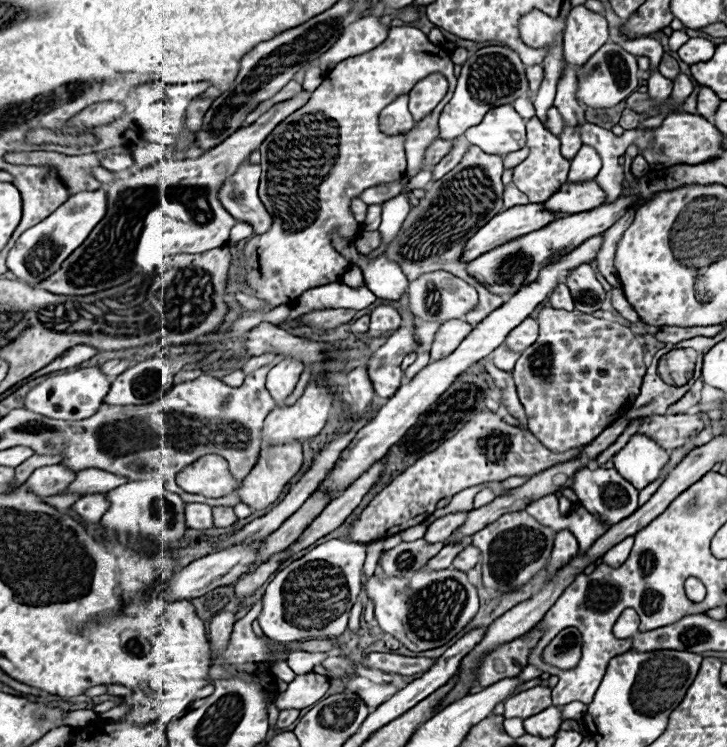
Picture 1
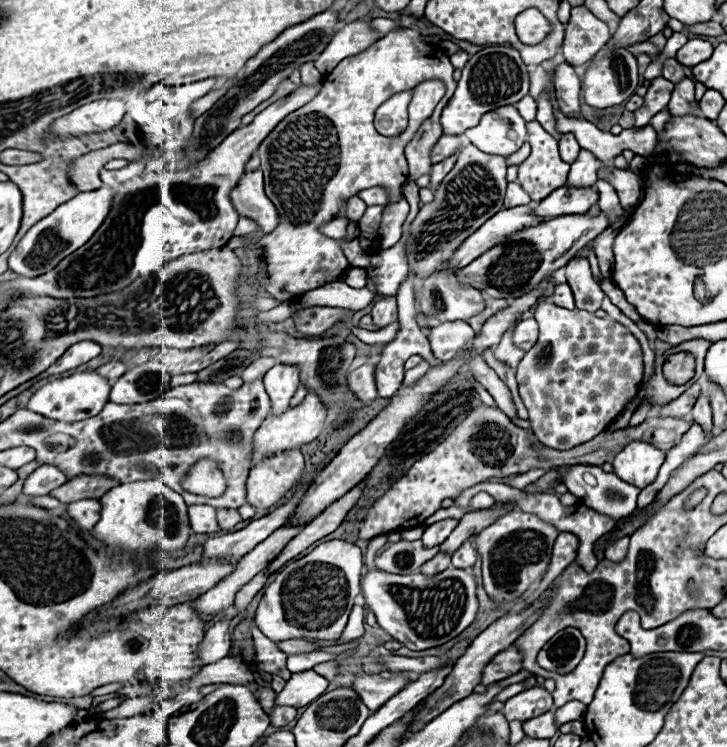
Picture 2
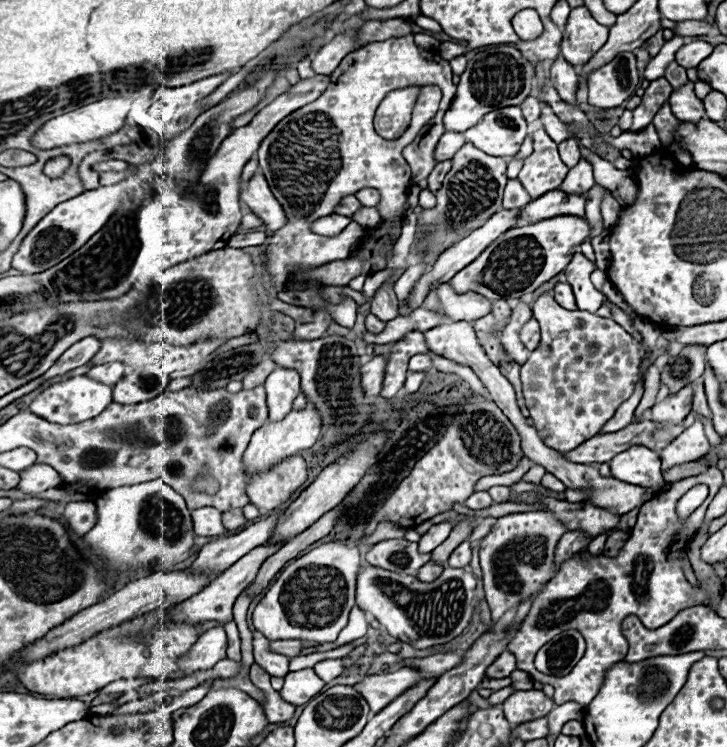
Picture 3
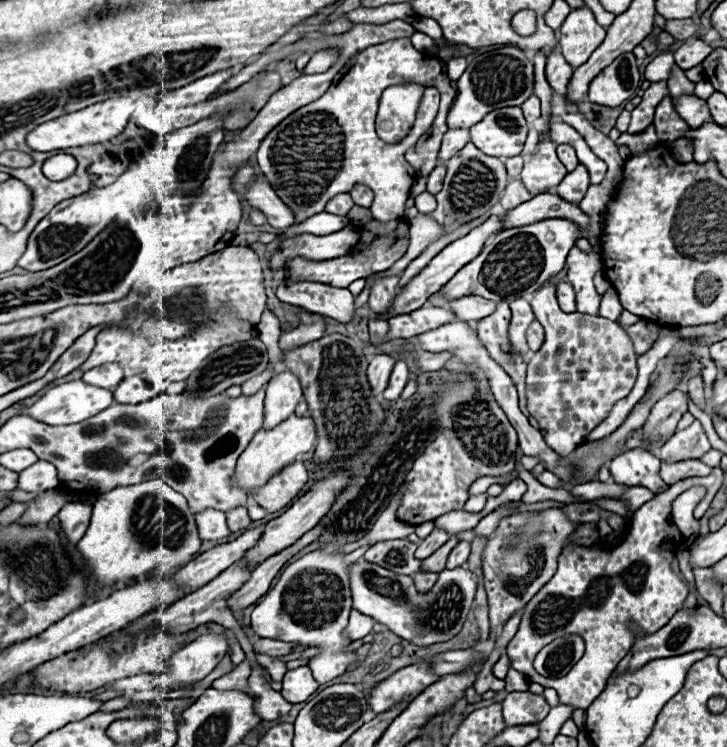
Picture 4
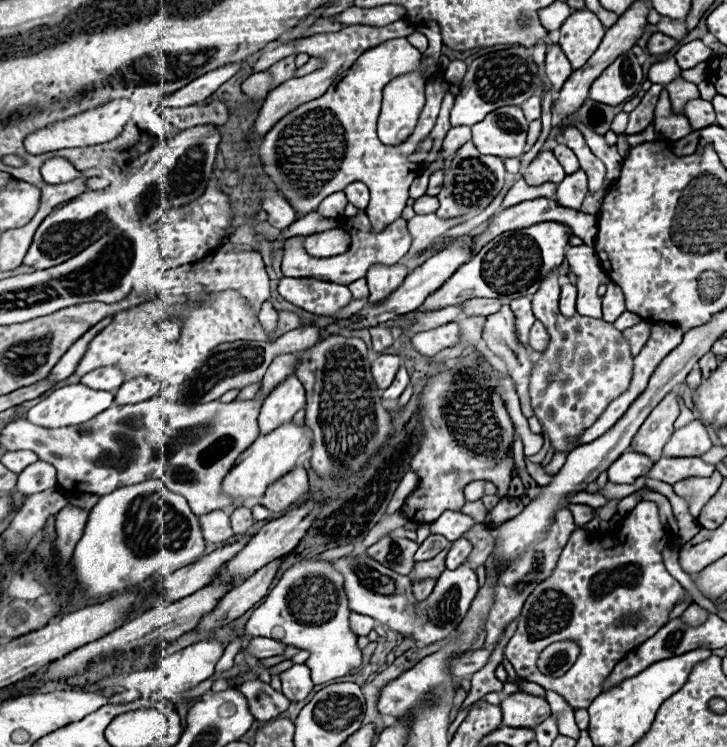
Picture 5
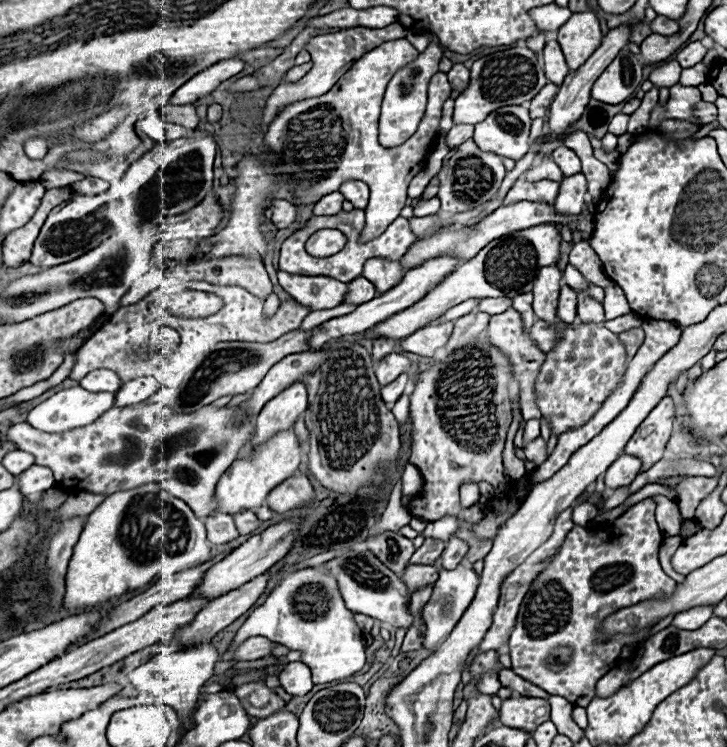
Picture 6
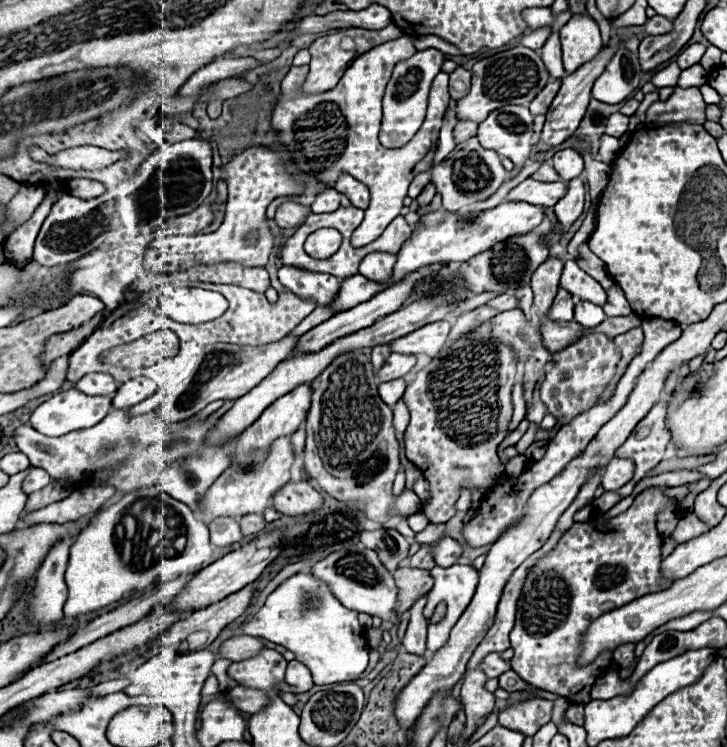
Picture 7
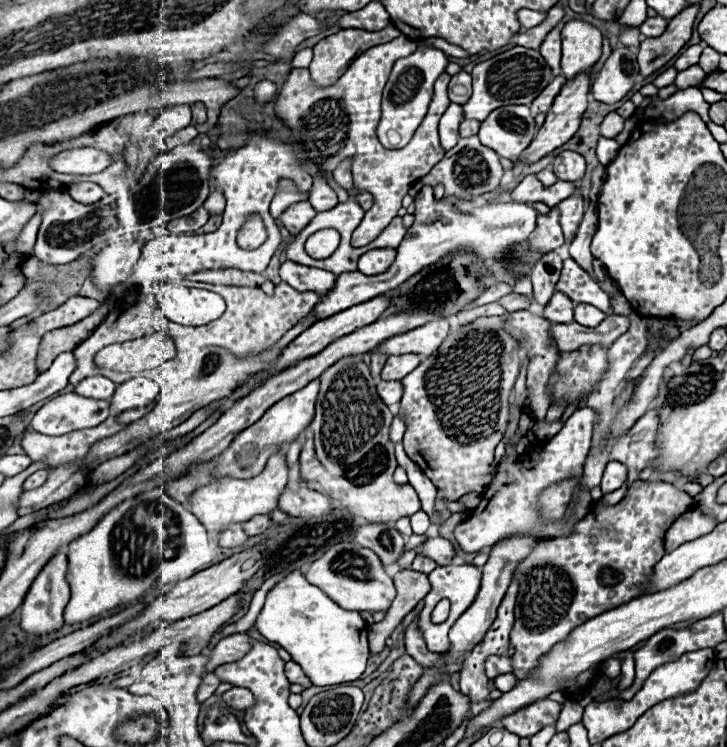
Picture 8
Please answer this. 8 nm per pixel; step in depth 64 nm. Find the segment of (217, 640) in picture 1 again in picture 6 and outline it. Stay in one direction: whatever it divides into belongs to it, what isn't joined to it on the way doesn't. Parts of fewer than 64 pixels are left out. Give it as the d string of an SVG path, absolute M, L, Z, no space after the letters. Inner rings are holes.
M198 644L198 646L186 648L182 652L168 654L168 656L158 654L150 662L132 670L128 674L128 680L136 690L152 694L156 702L164 702L164 704L172 706L178 712L180 720L182 722L186 720L190 724L190 716L198 702L198 690L214 674L214 666L218 660L220 660L220 654L212 644Z

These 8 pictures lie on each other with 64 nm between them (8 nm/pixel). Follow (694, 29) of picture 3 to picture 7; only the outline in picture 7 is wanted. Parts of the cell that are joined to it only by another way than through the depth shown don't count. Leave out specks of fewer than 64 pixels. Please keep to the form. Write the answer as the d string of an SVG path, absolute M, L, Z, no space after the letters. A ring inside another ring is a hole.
M654 16L654 18L650 18L644 26L646 26L646 32L648 32L650 36L660 36L660 34L672 32L672 20L668 20L668 18L664 18L664 16Z

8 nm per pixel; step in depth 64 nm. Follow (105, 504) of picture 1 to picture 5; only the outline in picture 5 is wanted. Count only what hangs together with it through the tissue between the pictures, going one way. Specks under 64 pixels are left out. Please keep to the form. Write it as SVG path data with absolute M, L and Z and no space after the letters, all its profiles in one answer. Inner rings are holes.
M66 506L62 508L60 514L56 514L56 552L60 556L60 562L68 562L74 546L84 534L84 526L88 522L88 510L76 508L76 506Z

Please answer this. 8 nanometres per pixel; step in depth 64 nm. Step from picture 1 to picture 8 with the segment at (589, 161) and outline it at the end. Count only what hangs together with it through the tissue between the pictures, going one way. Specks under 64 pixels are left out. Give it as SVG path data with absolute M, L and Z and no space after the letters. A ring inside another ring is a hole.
M576 190L570 198L562 200L558 206L560 210L560 226L564 230L564 236L566 236L566 244L572 242L576 230L578 230L578 224L584 216L584 202L582 202L582 192Z

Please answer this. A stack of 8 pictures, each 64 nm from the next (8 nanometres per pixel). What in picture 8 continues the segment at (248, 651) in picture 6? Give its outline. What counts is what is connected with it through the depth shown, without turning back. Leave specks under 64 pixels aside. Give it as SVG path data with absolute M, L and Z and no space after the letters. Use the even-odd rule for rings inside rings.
M232 634L226 636L216 644L216 648L210 652L210 662L206 664L206 672L214 672L214 666L226 664L226 662L236 662L248 650L252 648L252 640L248 634Z

